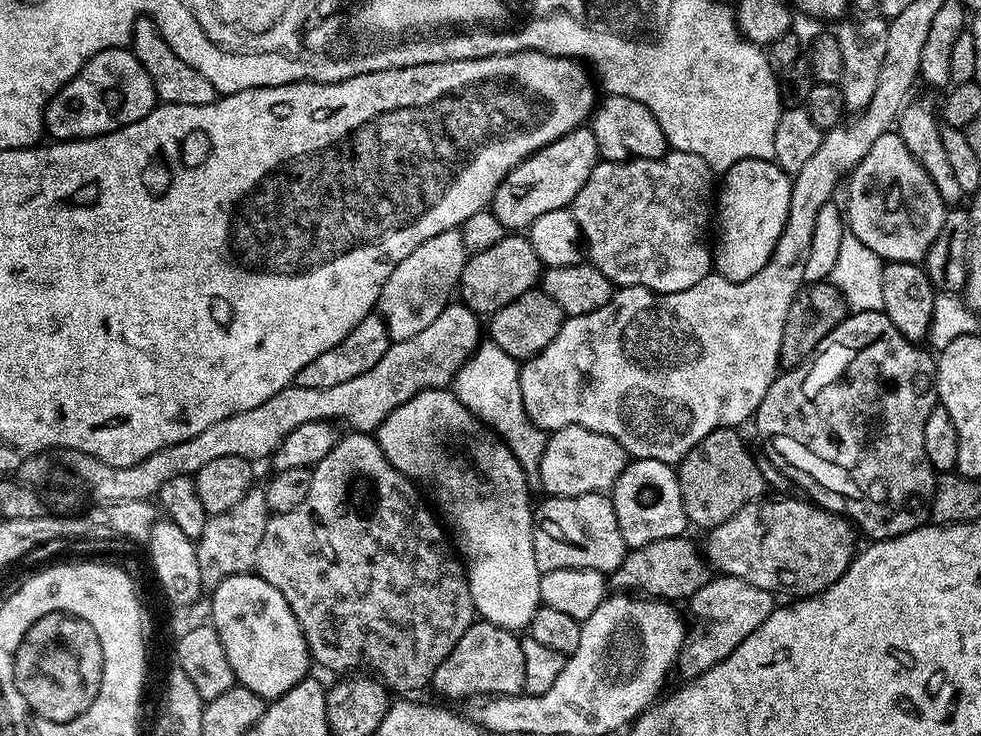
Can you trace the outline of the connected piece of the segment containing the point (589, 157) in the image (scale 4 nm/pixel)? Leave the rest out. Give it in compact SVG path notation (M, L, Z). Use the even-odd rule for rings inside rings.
M581 126L568 132L562 138L542 146L534 154L530 154L506 174L506 178L492 195L490 211L502 222L506 230L527 230L533 222L542 218L542 214L550 214L550 210L568 208L572 200L586 186L586 178L594 170L601 159L598 142L594 138L591 127Z

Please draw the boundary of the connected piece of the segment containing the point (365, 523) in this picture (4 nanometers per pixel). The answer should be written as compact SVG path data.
M349 431L341 435L334 450L330 450L330 454L326 454L326 458L322 458L322 462L318 462L312 469L310 491L306 493L305 500L287 514L269 515L266 531L262 533L262 542L258 542L254 569L255 575L270 582L270 586L274 586L274 590L278 590L282 598L286 598L290 610L294 610L294 618L298 618L298 626L306 638L308 651L315 663L317 660L328 672L340 672L336 674L352 674L357 670L367 670L379 677L393 693L398 692L396 694L416 694L419 688L427 689L434 678L434 670L438 670L438 666L446 662L450 650L458 646L458 638L462 638L462 634L466 634L466 630L477 619L476 607L468 585L468 574L461 557L454 551L433 509L431 507L428 509L420 501L420 495L422 496L421 489L389 462L375 435Z

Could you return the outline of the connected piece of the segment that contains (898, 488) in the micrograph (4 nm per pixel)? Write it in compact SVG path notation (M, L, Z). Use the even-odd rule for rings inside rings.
M882 310L852 312L837 328L830 330L830 334L826 334L824 341L816 347L815 353L807 365L808 373L801 380L799 376L801 373L796 370L784 370L777 375L770 390L766 390L766 398L762 398L754 417L754 425L756 424L757 430L760 431L761 438L768 443L767 451L771 453L772 461L784 475L792 479L793 485L797 489L801 488L799 491L805 497L811 498L819 504L821 508L826 508L829 512L841 516L847 516L863 535L865 532L873 541L889 540L919 528L929 519L932 511L932 495L936 489L938 473L933 468L930 458L926 458L926 446L922 442L922 434L926 430L926 418L930 418L933 408L938 404L936 399L936 360L927 347L925 347L926 349L920 347L924 346L917 341L907 340Z

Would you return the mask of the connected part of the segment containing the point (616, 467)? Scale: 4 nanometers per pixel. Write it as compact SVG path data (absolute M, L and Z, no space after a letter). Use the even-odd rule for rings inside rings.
M566 426L547 437L544 454L540 459L538 479L548 496L607 493L629 463L628 453L614 438L586 430L586 426Z

